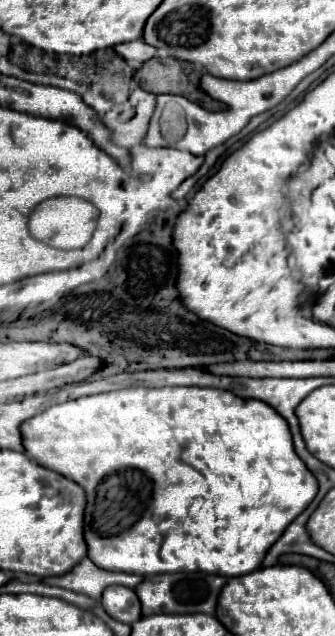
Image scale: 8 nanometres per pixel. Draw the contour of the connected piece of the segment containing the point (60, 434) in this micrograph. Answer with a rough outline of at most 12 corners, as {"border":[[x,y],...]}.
{"border":[[124,388],[26,420],[102,570],[256,570],[318,482],[266,402]]}

